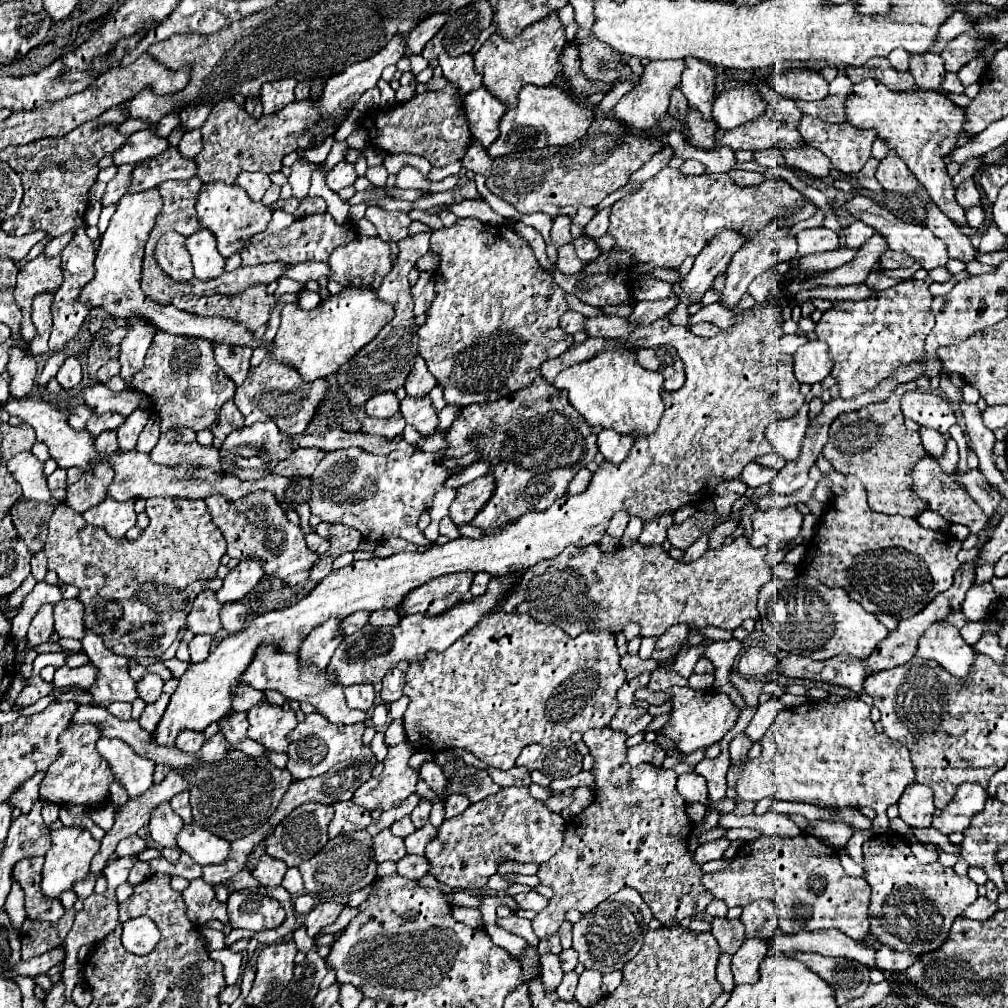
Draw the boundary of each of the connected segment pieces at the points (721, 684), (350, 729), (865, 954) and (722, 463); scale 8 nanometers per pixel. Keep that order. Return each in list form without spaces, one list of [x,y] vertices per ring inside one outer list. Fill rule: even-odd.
[[[729,640],[729,642],[713,642],[709,644],[709,648],[705,648],[705,658],[709,658],[715,666],[714,684],[713,687],[718,692],[725,692],[729,696],[733,696],[735,704],[739,708],[745,706],[745,700],[741,698],[741,694],[737,694],[737,690],[731,686],[731,670],[733,670],[733,664],[735,660],[739,658],[743,650],[743,642],[739,640]]]
[[[309,714],[303,722],[297,724],[295,730],[289,732],[289,772],[295,776],[295,780],[305,780],[305,778],[315,778],[325,774],[331,766],[347,760],[347,758],[361,758],[369,764],[373,764],[373,754],[371,750],[363,744],[361,736],[365,732],[365,724],[357,722],[351,726],[339,726],[329,722],[321,714]]]
[[[775,930],[769,940],[769,948],[777,954],[791,952],[817,952],[823,956],[841,956],[855,960],[867,968],[877,968],[875,952],[877,948],[865,942],[857,942],[841,930],[815,930],[815,932],[797,932],[785,934],[783,930]]]
[[[763,304],[761,308],[753,308],[753,314],[737,314],[737,324],[729,330],[721,330],[713,338],[697,338],[683,326],[673,326],[667,318],[661,318],[657,322],[651,322],[647,326],[635,326],[633,322],[619,318],[619,316],[597,316],[587,318],[585,330],[589,336],[595,338],[617,338],[623,340],[625,346],[631,348],[649,348],[649,346],[661,346],[669,344],[673,346],[687,372],[687,380],[681,390],[675,392],[661,392],[665,412],[661,416],[661,422],[653,434],[637,436],[633,450],[621,464],[613,464],[603,460],[593,474],[589,486],[581,494],[565,494],[557,502],[553,502],[551,508],[545,512],[527,512],[523,518],[519,518],[513,524],[507,524],[499,534],[485,534],[483,540],[471,540],[471,538],[457,538],[443,546],[435,544],[433,548],[427,548],[425,552],[401,552],[389,558],[371,558],[363,562],[353,562],[341,570],[333,570],[327,578],[323,578],[311,594],[307,594],[301,602],[297,602],[291,608],[275,610],[257,616],[245,630],[225,638],[207,660],[191,664],[189,670],[179,680],[179,686],[175,694],[171,696],[171,702],[157,724],[155,732],[151,732],[151,738],[159,746],[175,746],[177,734],[183,730],[195,730],[203,732],[211,722],[219,722],[229,710],[231,710],[231,686],[239,684],[241,672],[249,666],[253,660],[253,654],[261,642],[277,642],[281,650],[285,652],[297,652],[303,638],[315,628],[321,626],[329,618],[347,618],[349,614],[357,610],[381,610],[381,608],[397,608],[403,598],[423,586],[425,582],[453,574],[453,572],[487,572],[487,574],[505,574],[505,570],[527,570],[533,564],[553,558],[563,552],[565,546],[589,546],[597,544],[601,536],[607,532],[609,520],[617,510],[629,510],[631,516],[639,516],[643,522],[649,518],[655,518],[657,514],[675,512],[677,508],[685,504],[705,502],[707,498],[713,498],[715,488],[723,480],[735,480],[739,478],[741,470],[753,462],[755,456],[773,452],[773,446],[765,438],[765,430],[769,424],[791,418],[797,414],[799,406],[805,402],[803,394],[799,392],[799,382],[793,374],[793,356],[787,356],[781,352],[781,336],[783,336],[783,318],[781,318],[781,306],[777,304]]]

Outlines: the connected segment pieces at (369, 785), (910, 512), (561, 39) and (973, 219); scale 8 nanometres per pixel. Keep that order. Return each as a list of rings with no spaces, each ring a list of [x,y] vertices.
[[[401,742],[399,746],[389,748],[381,776],[371,778],[359,786],[353,802],[369,810],[389,810],[399,806],[407,796],[415,792],[417,784],[417,772],[407,764],[411,754],[413,746],[409,746],[409,742]]]
[[[914,382],[900,384],[889,402],[869,404],[857,412],[841,414],[829,430],[829,440],[823,448],[823,456],[831,462],[831,466],[841,474],[853,474],[861,478],[867,488],[869,506],[881,514],[899,514],[917,518],[927,510],[927,502],[913,494],[913,466],[927,456],[919,432],[911,432],[903,424],[901,412],[901,394],[916,390]]]
[[[551,12],[533,26],[527,26],[521,36],[513,38],[513,42],[503,42],[503,38],[497,34],[491,36],[491,40],[485,42],[481,50],[475,54],[475,70],[483,74],[483,86],[503,104],[513,108],[517,106],[519,90],[525,84],[549,86],[555,80],[555,76],[561,70],[559,56],[563,54],[565,44],[565,26],[559,20],[557,12]]]
[[[973,206],[967,210],[967,220],[969,220],[971,228],[979,228],[983,224],[983,218],[985,218],[985,214],[983,214],[981,206]]]

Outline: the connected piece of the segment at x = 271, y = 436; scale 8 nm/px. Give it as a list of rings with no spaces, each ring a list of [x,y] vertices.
[[[257,422],[253,426],[245,426],[243,430],[233,430],[225,438],[223,446],[219,448],[221,470],[225,474],[245,478],[245,480],[263,478],[265,474],[271,474],[271,470],[273,470],[273,466],[277,466],[277,462],[289,458],[289,454],[293,452],[289,442],[291,442],[291,438],[281,434],[281,430],[277,428],[275,422]]]

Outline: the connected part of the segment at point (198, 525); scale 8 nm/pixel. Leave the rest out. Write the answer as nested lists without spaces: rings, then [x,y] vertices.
[[[149,498],[149,526],[137,540],[111,538],[103,528],[89,526],[79,512],[59,504],[49,522],[49,538],[43,548],[49,560],[49,570],[55,570],[59,580],[79,588],[79,602],[85,606],[85,628],[103,638],[103,644],[115,654],[127,658],[159,658],[185,626],[195,596],[203,590],[203,582],[217,578],[221,556],[225,554],[225,538],[213,524],[205,500],[173,500]]]

